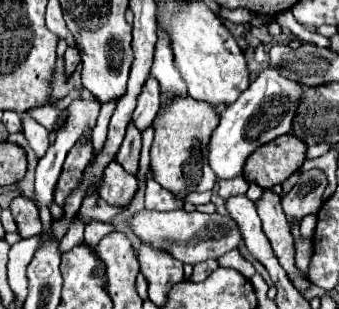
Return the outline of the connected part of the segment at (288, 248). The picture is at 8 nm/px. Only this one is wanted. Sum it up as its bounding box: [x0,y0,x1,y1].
[256,189,310,293]

